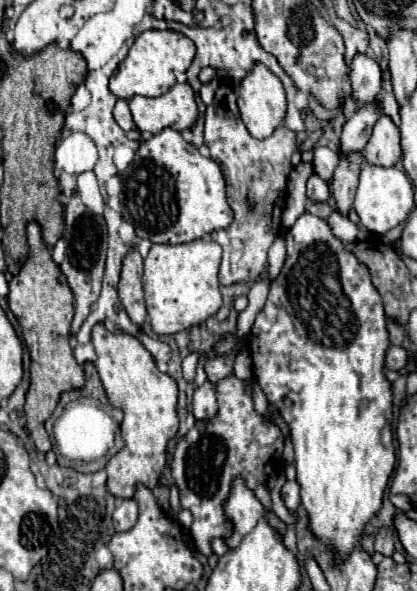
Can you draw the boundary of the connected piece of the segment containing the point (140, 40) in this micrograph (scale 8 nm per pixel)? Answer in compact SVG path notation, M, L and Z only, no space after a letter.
M171 29L143 31L141 35L135 37L135 43L131 45L127 57L119 63L117 71L111 75L109 89L119 99L131 99L135 95L159 97L175 85L177 73L185 73L189 69L193 57L195 57L195 45L183 33Z

